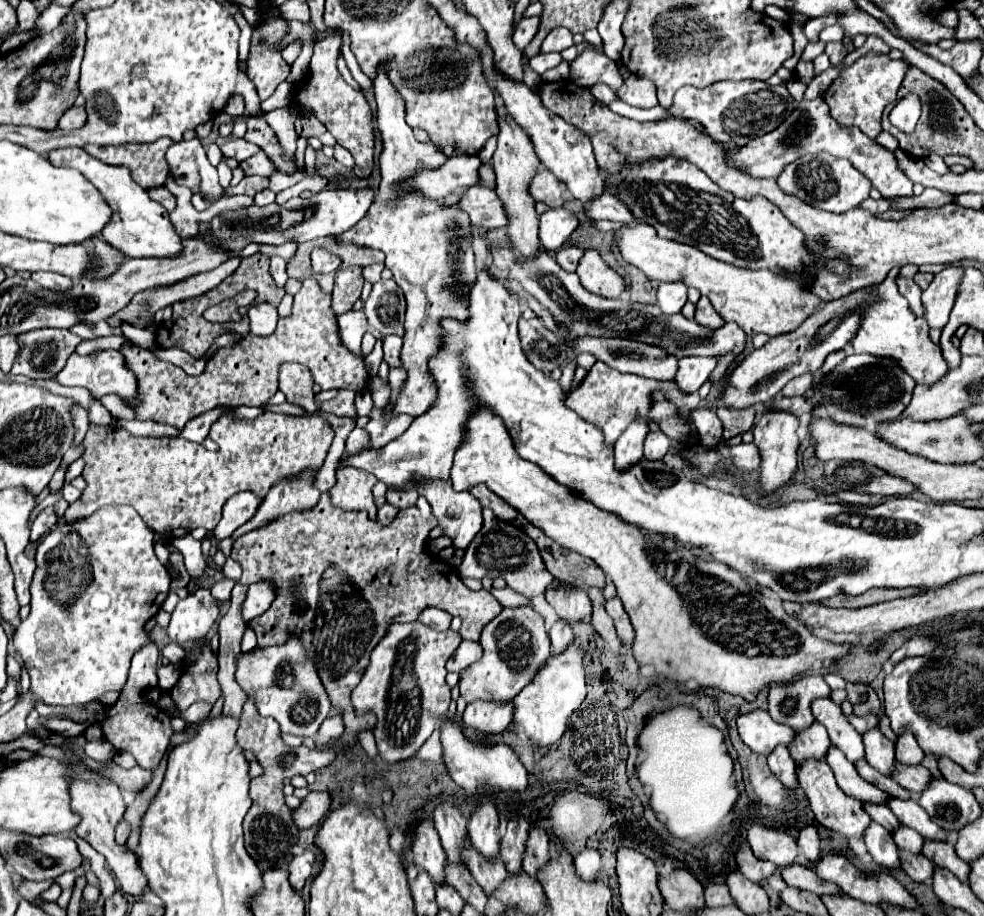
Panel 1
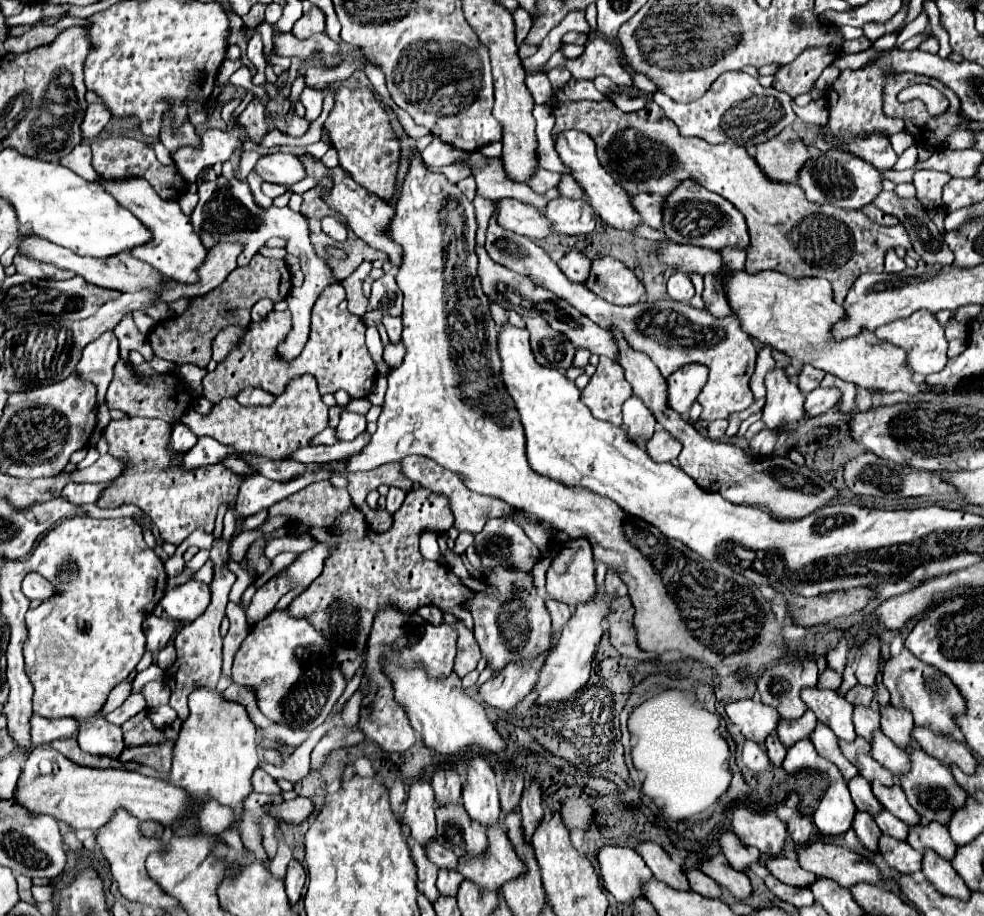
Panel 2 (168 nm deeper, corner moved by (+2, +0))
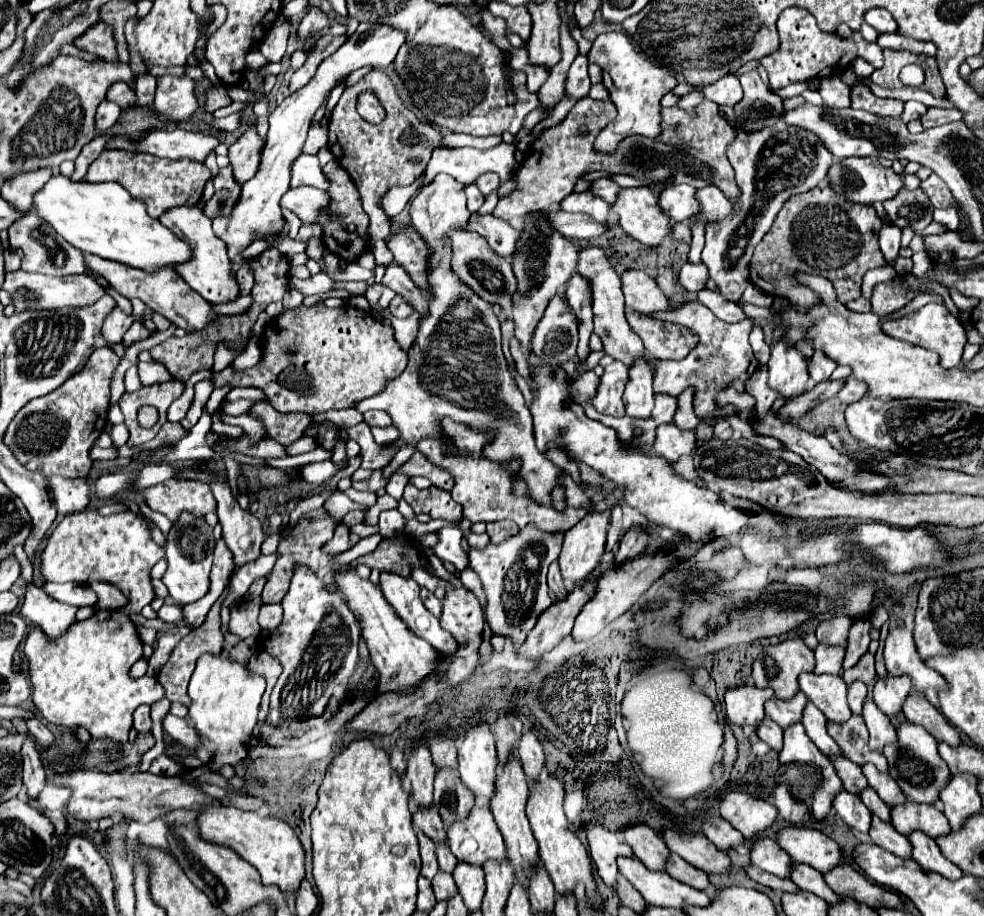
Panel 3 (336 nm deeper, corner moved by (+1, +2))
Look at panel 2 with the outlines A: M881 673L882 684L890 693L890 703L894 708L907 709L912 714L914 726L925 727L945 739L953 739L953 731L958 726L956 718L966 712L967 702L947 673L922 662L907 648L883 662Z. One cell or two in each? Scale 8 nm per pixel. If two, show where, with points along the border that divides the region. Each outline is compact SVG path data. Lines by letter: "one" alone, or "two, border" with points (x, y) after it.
A: one

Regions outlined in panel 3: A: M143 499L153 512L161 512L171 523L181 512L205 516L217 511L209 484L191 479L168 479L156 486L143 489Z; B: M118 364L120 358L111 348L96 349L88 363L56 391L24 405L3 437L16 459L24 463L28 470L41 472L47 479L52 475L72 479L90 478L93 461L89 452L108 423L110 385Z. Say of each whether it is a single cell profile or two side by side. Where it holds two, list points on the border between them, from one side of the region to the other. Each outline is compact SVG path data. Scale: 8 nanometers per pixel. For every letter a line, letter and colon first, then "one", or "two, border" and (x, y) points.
A: one
B: one

